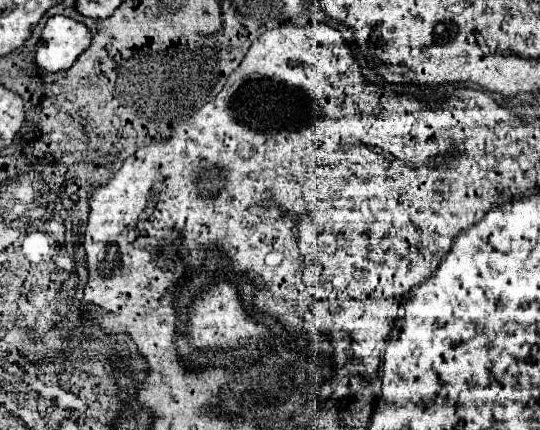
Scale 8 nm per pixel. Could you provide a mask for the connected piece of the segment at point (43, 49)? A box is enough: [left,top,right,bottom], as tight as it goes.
[35,16,91,72]

